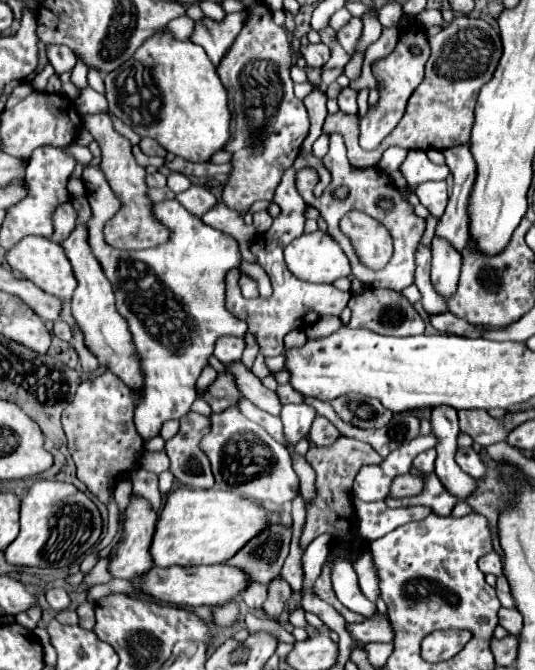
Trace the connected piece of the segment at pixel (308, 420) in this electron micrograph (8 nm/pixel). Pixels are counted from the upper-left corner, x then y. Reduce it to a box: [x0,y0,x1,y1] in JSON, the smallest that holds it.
[281,403,315,447]

